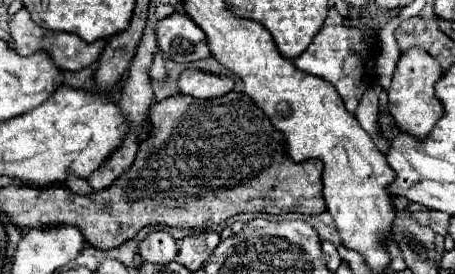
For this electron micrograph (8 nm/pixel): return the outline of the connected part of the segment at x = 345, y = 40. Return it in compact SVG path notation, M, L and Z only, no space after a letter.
M323 26L319 34L313 38L311 46L293 60L293 64L313 76L319 76L327 82L331 82L337 92L341 94L345 108L349 112L355 112L359 106L361 96L365 94L367 86L373 84L375 72L373 72L373 58L369 48L363 44L363 34L367 26Z

